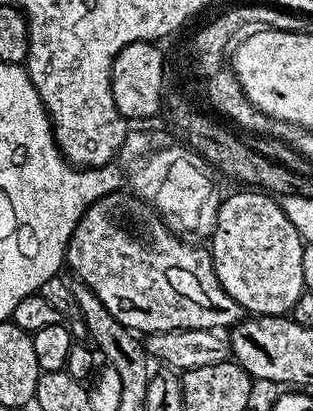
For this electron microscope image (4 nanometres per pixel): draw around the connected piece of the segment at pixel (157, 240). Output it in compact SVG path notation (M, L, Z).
M132 191L109 192L90 204L79 218L69 239L69 249L65 252L67 268L99 296L99 301L118 322L137 334L170 332L180 328L229 330L240 324L243 309L235 298L231 298L231 294L227 294L227 290L223 290L219 278L214 274L210 249L196 248L180 238L185 239L162 219L157 209L133 195Z

